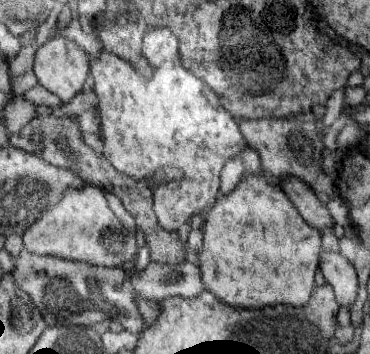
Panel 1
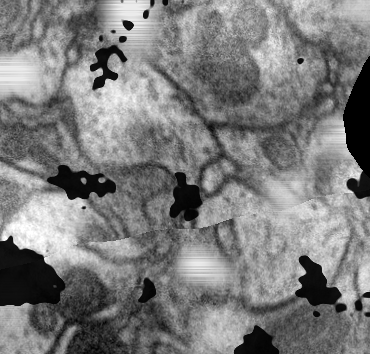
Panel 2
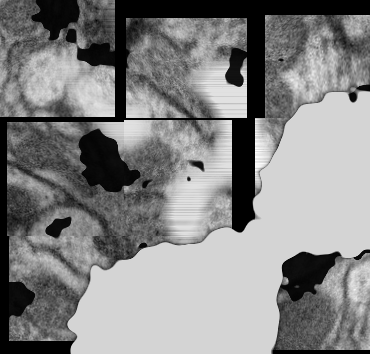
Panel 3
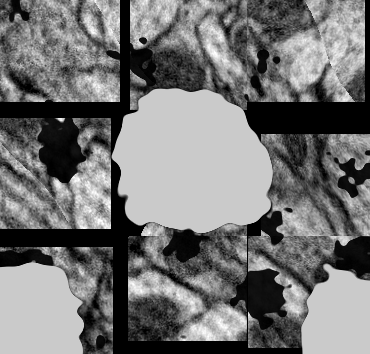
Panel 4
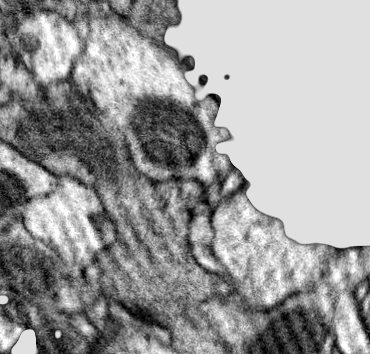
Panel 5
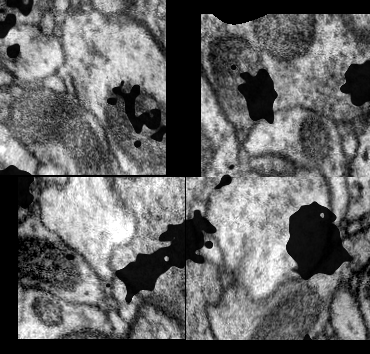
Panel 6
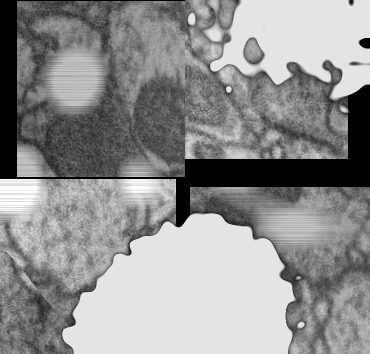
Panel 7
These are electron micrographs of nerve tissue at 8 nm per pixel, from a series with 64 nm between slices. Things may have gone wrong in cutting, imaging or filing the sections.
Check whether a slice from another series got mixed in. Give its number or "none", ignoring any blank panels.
none

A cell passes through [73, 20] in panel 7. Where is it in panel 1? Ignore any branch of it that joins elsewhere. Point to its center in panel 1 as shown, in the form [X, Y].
[61, 66]

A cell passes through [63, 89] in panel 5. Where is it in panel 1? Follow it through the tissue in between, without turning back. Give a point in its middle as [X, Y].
[39, 94]

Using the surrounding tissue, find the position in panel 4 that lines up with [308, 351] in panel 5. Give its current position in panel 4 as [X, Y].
[189, 85]

